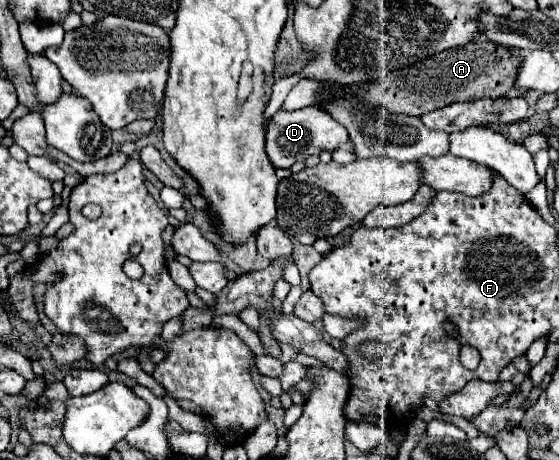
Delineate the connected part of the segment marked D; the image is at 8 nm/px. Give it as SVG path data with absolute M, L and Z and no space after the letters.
M302 107L296 111L278 109L266 125L266 153L274 167L288 169L296 161L306 161L310 155L320 155L322 151L334 151L344 143L348 143L346 129L320 107Z

